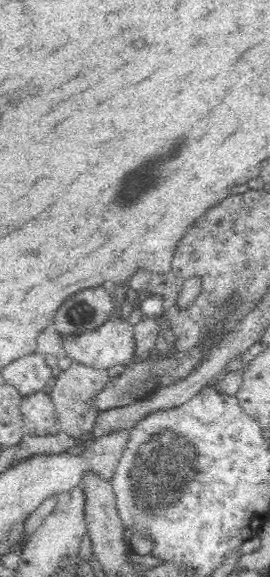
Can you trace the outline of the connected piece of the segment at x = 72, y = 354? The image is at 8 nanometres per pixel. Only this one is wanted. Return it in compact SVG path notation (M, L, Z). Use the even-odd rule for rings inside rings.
M122 317L109 318L100 328L86 330L76 336L61 336L60 334L60 346L64 355L70 357L72 361L97 369L129 364L135 360L134 329L132 324L128 323L127 318L122 319Z

